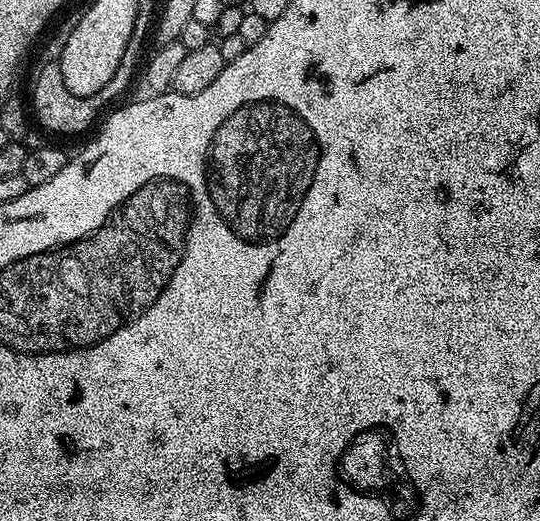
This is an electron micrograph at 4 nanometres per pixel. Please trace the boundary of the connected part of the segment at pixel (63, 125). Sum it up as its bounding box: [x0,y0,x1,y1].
[29,27,149,133]

